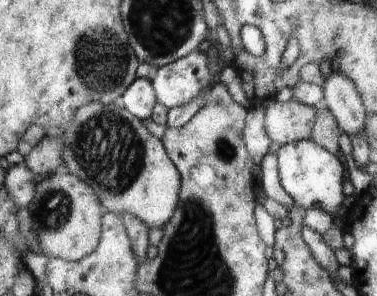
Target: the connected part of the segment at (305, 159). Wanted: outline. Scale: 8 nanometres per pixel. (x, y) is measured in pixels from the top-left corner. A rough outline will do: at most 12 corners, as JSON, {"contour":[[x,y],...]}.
{"contour":[[311,138],[277,153],[282,188],[338,218],[350,205],[340,159]]}

